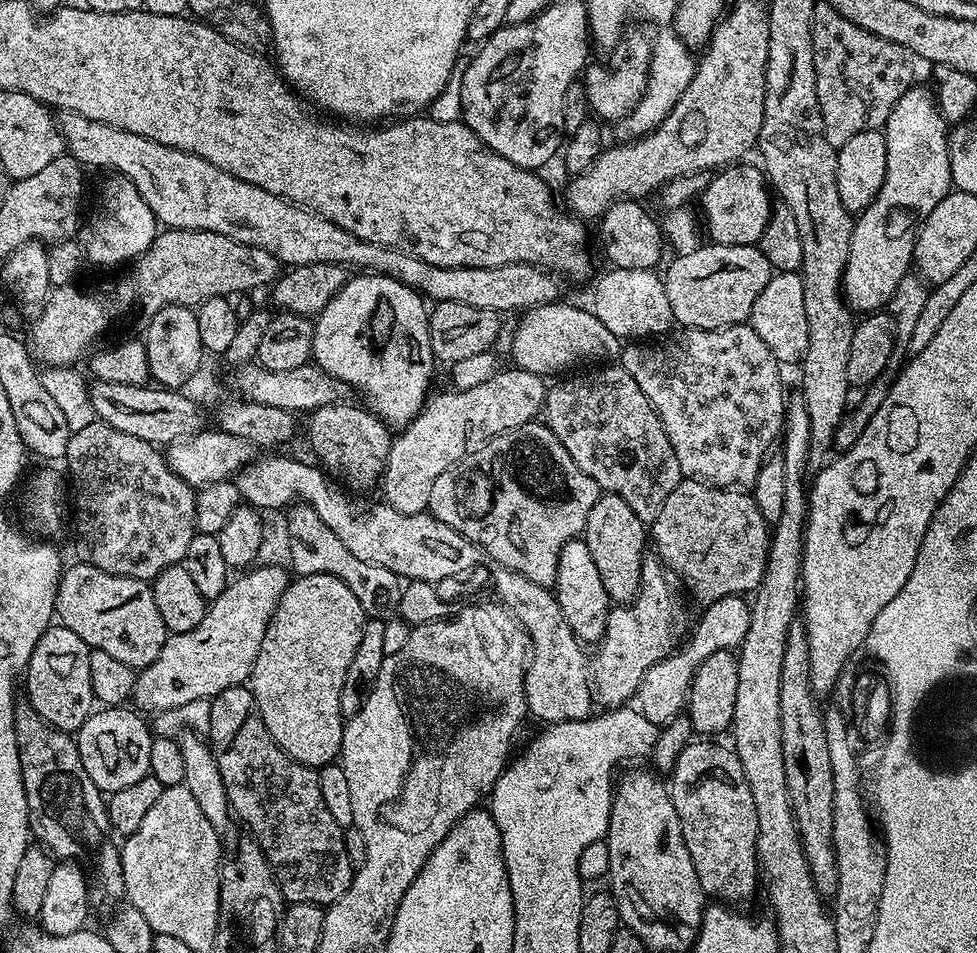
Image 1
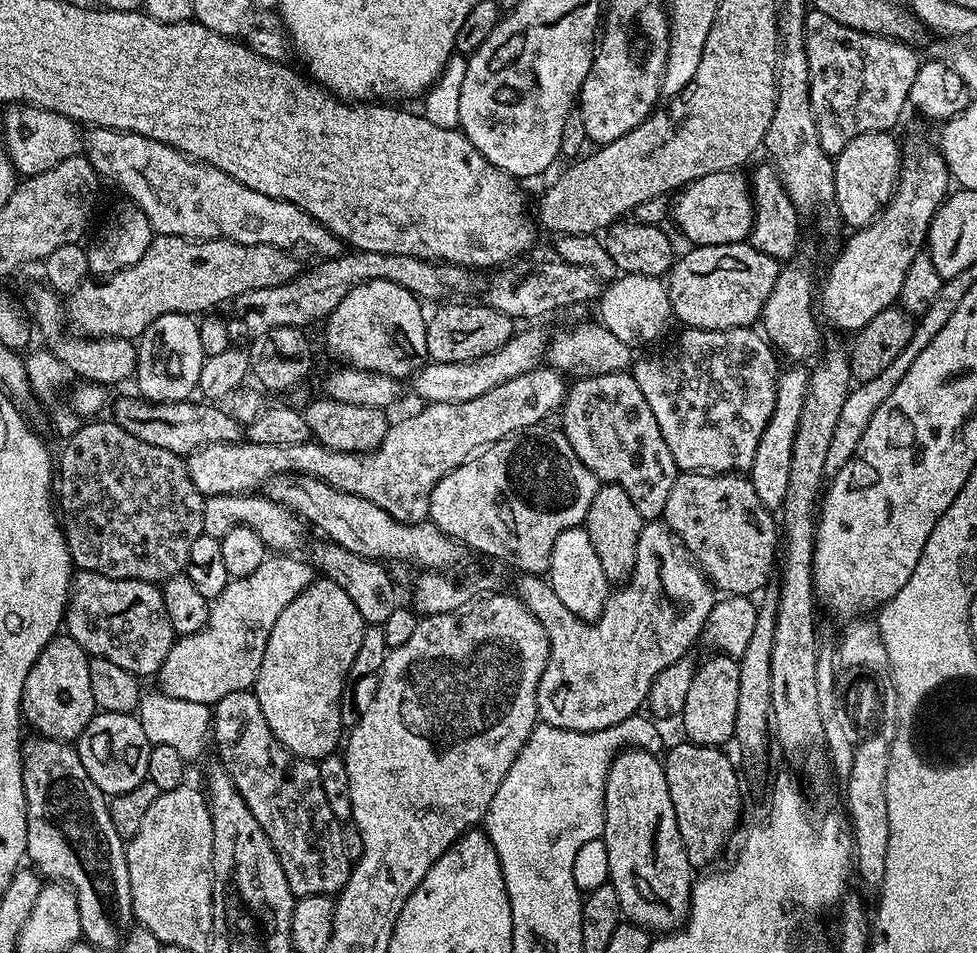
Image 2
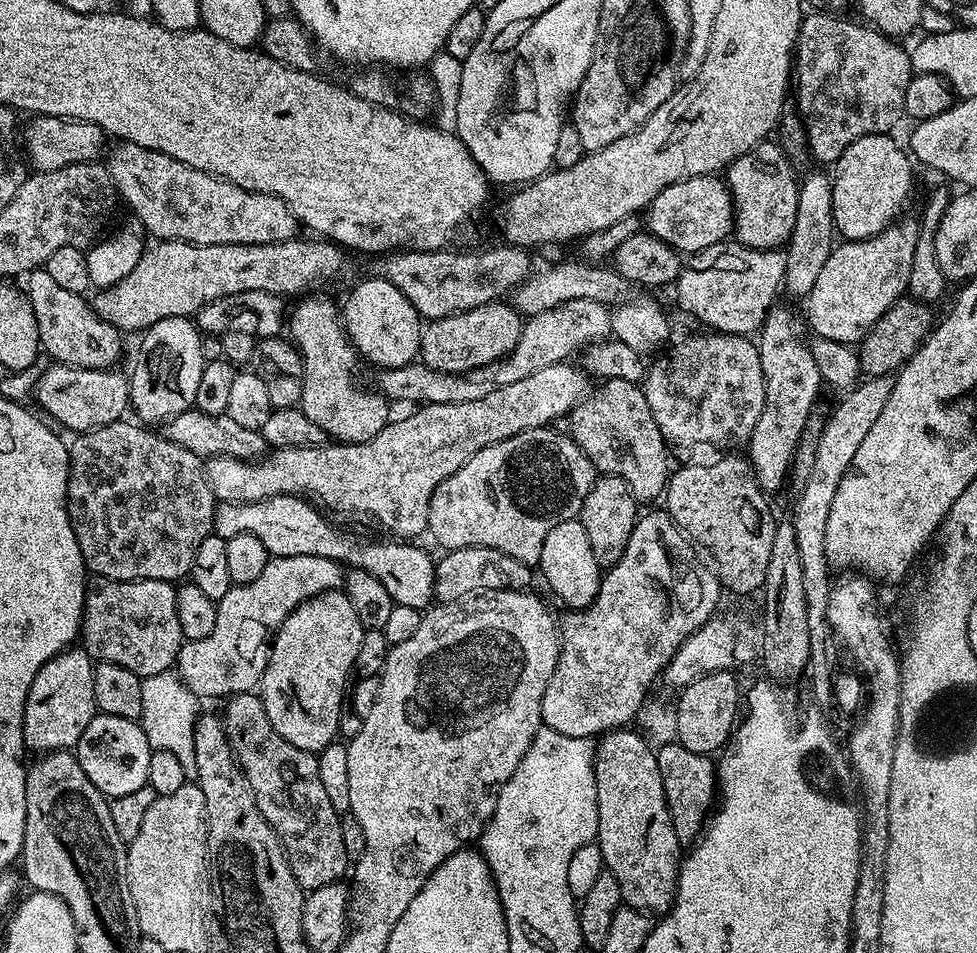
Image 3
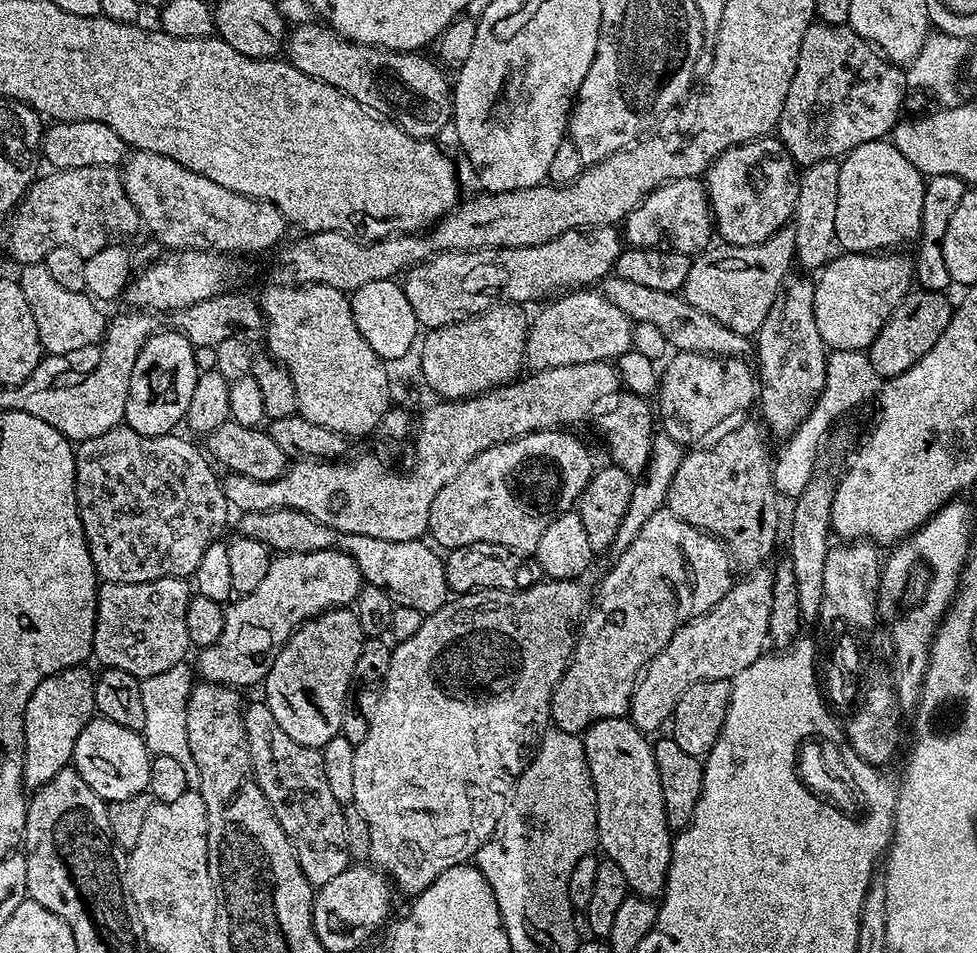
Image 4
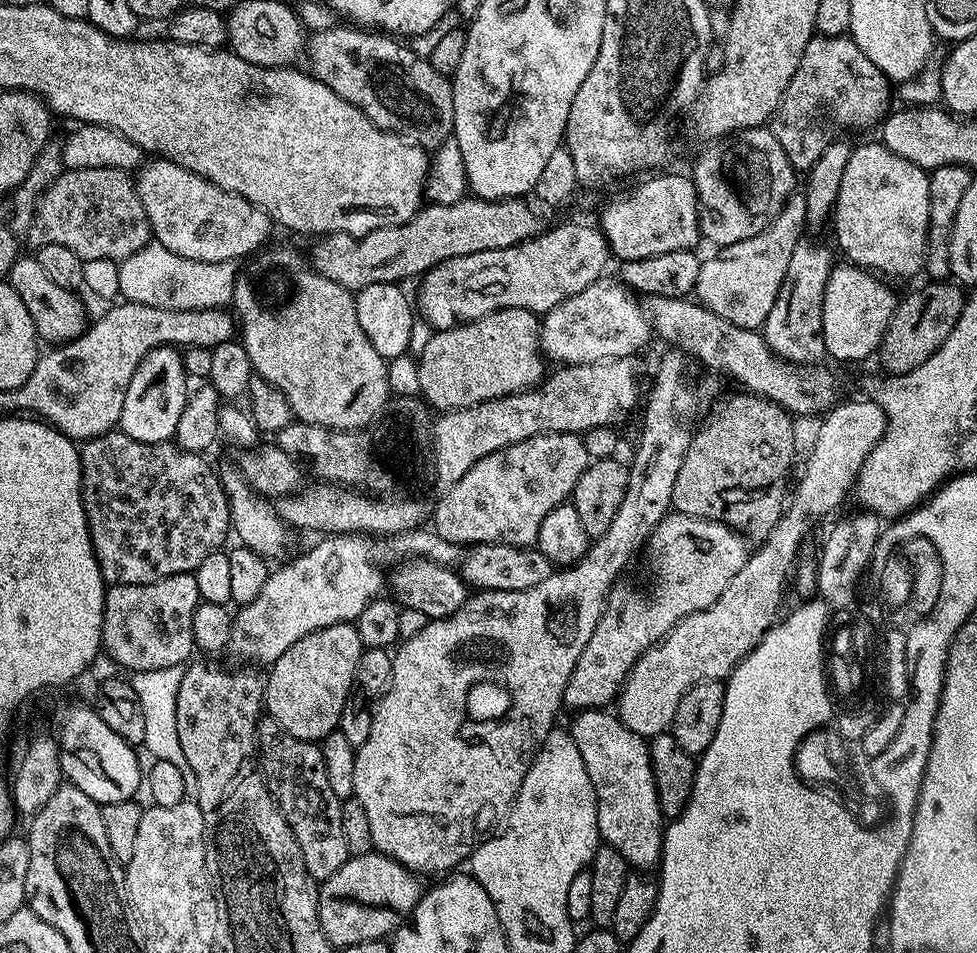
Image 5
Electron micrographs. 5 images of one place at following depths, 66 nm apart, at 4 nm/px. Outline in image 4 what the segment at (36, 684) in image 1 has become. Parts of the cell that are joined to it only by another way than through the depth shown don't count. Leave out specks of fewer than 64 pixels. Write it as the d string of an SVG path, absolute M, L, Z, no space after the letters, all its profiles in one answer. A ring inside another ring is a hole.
M69 666L48 676L40 683L38 690L26 702L24 711L24 787L35 790L45 784L60 770L65 767L72 756L72 751L77 751L84 735L84 727L97 715L94 702L94 686L96 685L93 673L88 673L84 666Z

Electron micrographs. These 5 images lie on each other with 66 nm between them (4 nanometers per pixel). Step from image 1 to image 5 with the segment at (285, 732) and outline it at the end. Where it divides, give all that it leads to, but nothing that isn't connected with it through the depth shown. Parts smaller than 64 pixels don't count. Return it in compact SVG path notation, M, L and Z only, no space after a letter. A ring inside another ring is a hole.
M352 622L330 624L306 634L306 638L298 638L298 642L294 642L294 646L290 646L290 650L286 650L282 658L278 658L278 662L270 665L269 672L272 673L268 676L268 685L265 683L262 688L262 700L266 705L267 715L274 717L287 732L294 734L294 738L324 741L331 732L340 727L344 707L354 688L356 663L361 651L360 635Z

